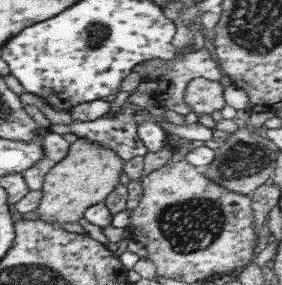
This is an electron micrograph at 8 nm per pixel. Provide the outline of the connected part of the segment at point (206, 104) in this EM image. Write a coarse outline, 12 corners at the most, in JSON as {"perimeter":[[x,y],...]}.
{"perimeter":[[217,81],[188,82],[184,100],[194,114],[210,115],[224,103]]}

